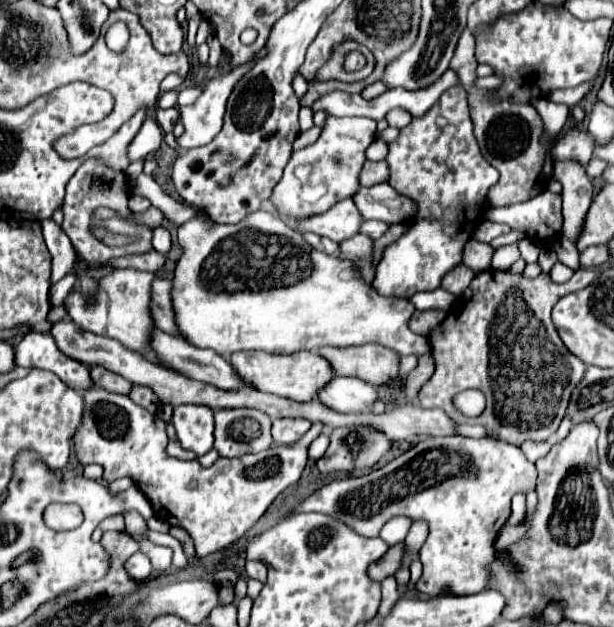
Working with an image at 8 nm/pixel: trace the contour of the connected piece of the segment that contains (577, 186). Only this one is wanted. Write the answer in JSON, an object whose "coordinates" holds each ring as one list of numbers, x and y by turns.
{"coordinates":[[575,160,555,162,553,178,563,186,563,236,577,244,593,200,593,184,587,178,585,168]]}

